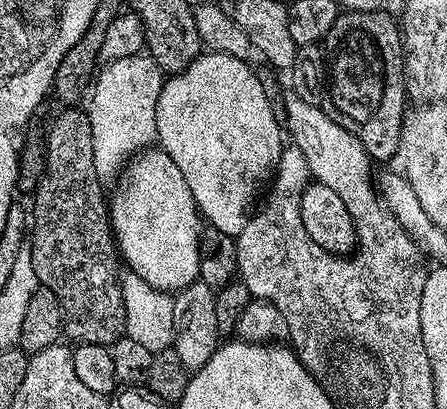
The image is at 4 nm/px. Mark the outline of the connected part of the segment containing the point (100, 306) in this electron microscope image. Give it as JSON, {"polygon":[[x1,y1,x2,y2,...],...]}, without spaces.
{"polygon":[[70,106,62,110,44,143,46,173,34,196,28,243,39,285,60,298,65,335,71,336,75,345,109,346,126,330,122,276,118,272,120,253,110,226,108,200,102,197,104,184,98,179,92,158,90,118,80,109]]}

